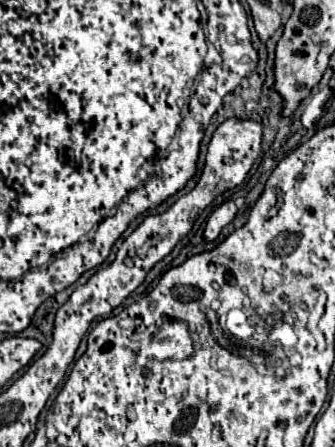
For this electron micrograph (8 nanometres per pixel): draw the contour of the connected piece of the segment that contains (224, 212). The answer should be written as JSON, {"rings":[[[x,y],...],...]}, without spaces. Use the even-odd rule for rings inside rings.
{"rings":[[[232,199],[226,201],[226,203],[222,203],[222,205],[210,215],[210,219],[208,219],[208,223],[206,223],[204,237],[210,239],[210,241],[214,241],[214,239],[218,237],[220,229],[226,227],[226,225],[236,217],[236,213],[238,213],[238,207],[236,207],[236,203],[234,203]]]}

